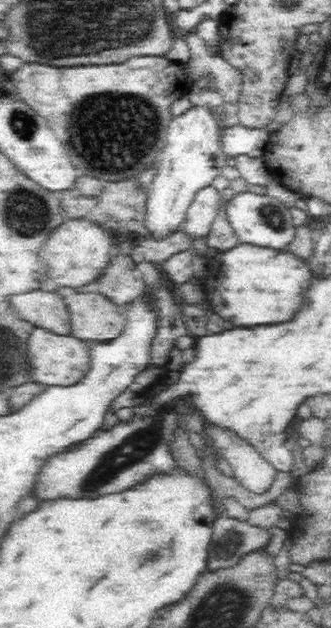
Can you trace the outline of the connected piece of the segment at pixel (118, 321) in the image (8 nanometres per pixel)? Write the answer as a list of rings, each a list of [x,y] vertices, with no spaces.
[[[62,289],[62,297],[70,314],[72,337],[95,343],[112,341],[122,335],[125,318],[102,294]]]

